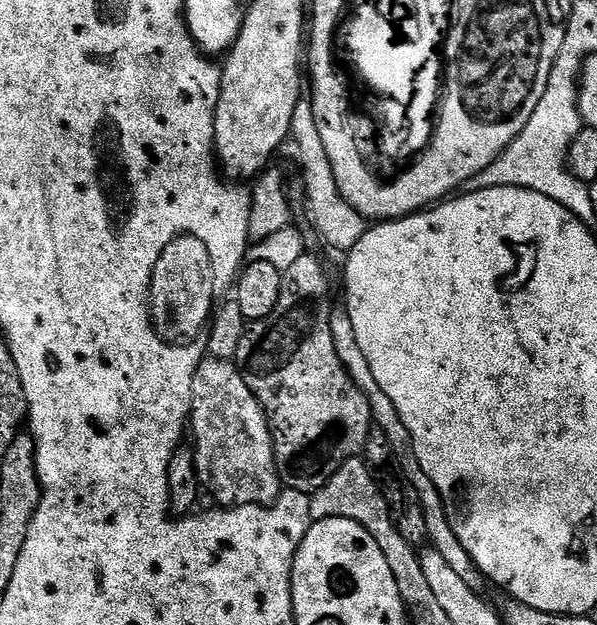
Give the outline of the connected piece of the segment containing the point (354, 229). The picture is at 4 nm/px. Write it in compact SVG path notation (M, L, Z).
M302 97L294 109L294 119L291 120L291 138L298 149L300 165L304 173L304 189L310 203L312 221L321 239L332 249L347 253L352 250L368 230L367 220L341 197L338 191L337 180L334 179L333 168L329 156L322 144L322 137L318 132L314 120L314 111L311 98Z

